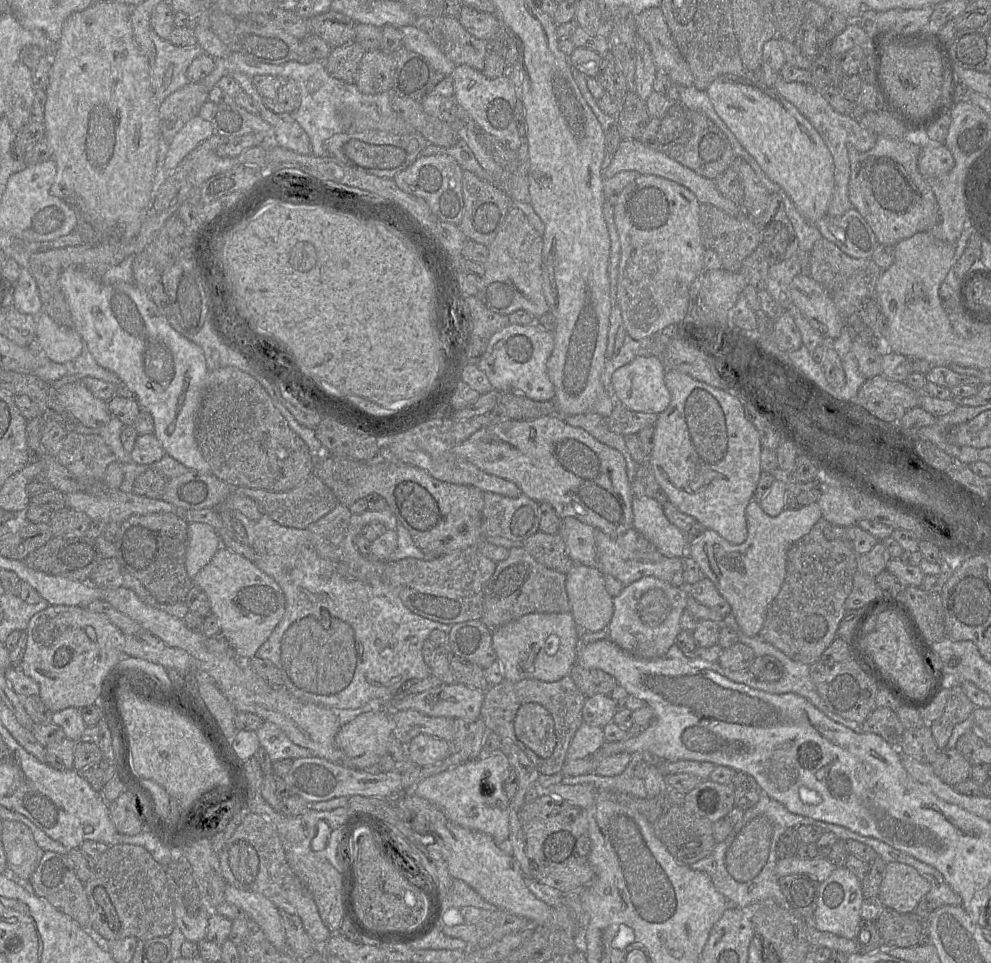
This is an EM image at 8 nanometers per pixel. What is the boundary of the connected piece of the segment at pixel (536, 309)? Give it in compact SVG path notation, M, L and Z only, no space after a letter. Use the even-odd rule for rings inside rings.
M516 207L508 212L501 229L488 246L484 276L476 297L490 311L509 316L523 309L538 319L550 311L542 287L542 237Z

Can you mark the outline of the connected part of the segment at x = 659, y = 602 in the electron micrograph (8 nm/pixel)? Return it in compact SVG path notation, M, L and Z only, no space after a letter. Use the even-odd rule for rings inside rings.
M646 576L625 586L623 591L613 598L614 612L608 625L610 640L625 652L643 659L664 657L675 644L677 635L682 631L680 618L689 598L686 587L676 587L654 576Z

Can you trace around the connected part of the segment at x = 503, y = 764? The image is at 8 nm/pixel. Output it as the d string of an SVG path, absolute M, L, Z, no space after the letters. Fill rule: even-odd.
M500 751L485 754L475 760L468 760L453 768L419 781L410 792L426 799L453 823L464 828L489 834L496 843L510 836L510 800L504 790L504 782L512 767Z

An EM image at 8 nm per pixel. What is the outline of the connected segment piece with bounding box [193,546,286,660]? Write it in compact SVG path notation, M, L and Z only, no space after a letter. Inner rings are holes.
M223 546L193 580L207 595L220 634L229 642L234 654L239 660L254 657L285 613L285 596L277 582L253 562Z

